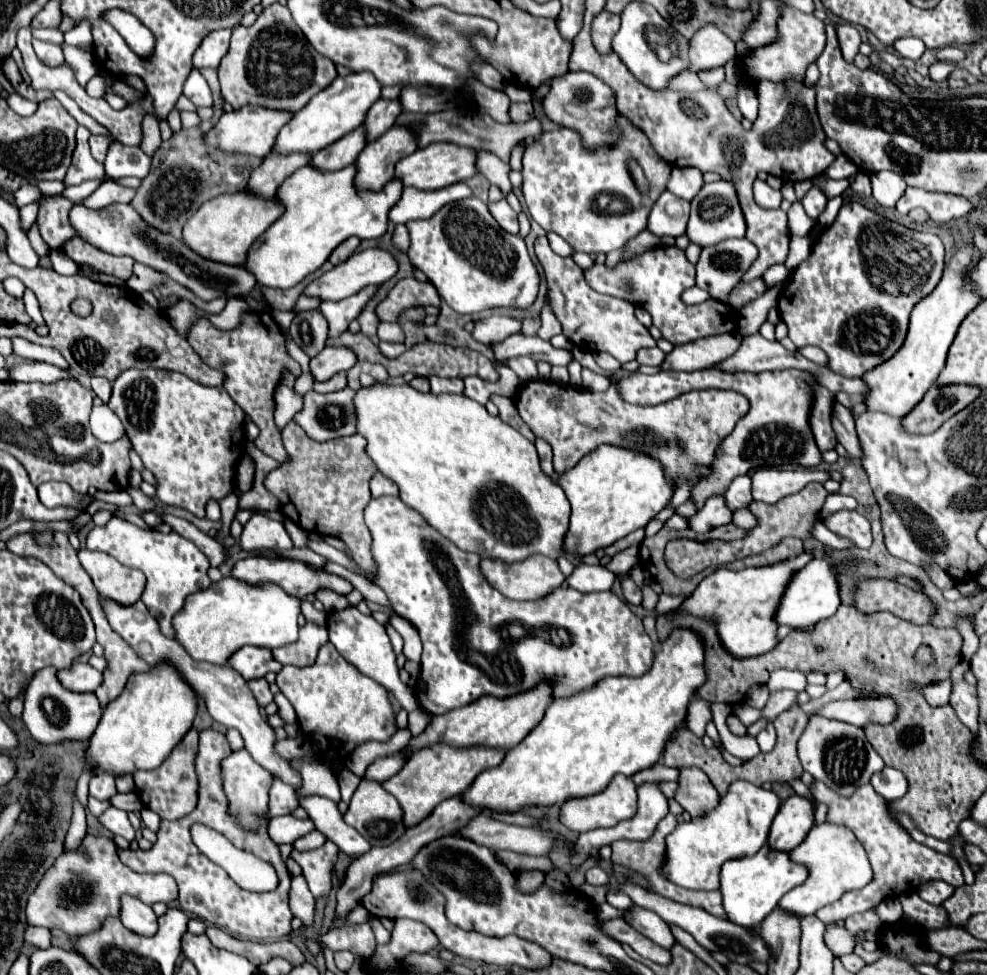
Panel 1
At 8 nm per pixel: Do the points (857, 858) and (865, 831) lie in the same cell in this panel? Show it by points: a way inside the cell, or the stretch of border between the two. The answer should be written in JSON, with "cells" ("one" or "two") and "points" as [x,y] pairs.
{"cells":"two","points":[[843,895],[849,891],[866,887],[873,880],[874,872],[872,872],[872,867],[863,844],[855,837],[853,831],[844,825],[827,822]]}

